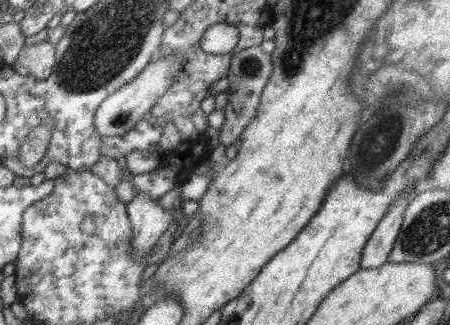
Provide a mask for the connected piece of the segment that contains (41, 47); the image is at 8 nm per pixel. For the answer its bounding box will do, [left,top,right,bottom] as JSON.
[16,36,55,79]

